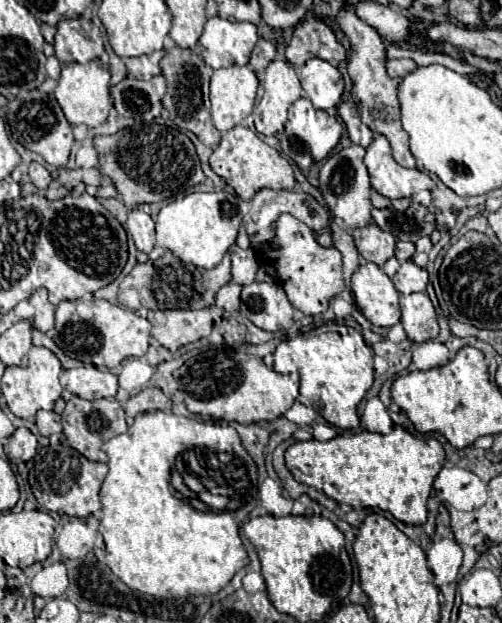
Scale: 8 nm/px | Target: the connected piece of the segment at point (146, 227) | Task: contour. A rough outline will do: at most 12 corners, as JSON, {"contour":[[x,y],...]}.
{"contour":[[139,208],[129,212],[127,230],[135,246],[149,254],[155,246],[155,222]]}

